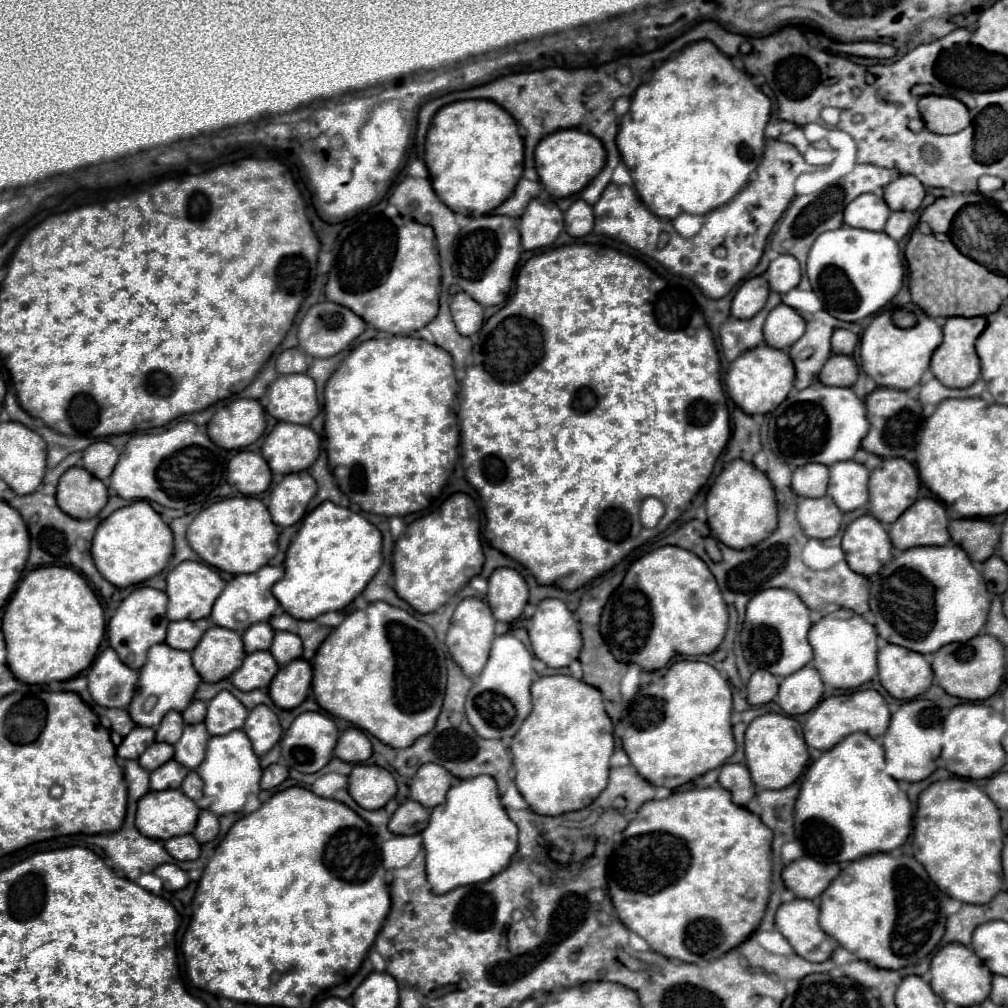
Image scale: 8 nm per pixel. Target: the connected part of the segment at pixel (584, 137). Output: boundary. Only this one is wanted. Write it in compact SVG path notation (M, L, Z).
M557 130L543 138L535 148L535 170L539 174L545 190L555 198L567 198L581 192L603 168L605 164L605 148L589 132L581 130Z

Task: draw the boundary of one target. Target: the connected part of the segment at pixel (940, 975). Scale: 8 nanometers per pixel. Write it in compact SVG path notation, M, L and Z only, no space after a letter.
M945 944L931 960L931 988L939 998L957 1006L981 1004L991 992L991 976L993 974L983 966L983 962L979 962L977 954L963 944Z

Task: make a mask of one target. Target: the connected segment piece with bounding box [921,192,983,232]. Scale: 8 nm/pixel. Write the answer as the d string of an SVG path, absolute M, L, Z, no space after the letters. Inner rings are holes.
M969 192L969 194L953 194L953 196L943 196L937 198L931 206L927 206L921 212L921 222L927 222L931 232L949 232L953 216L965 206L965 204L977 204L981 202L983 196L979 192Z

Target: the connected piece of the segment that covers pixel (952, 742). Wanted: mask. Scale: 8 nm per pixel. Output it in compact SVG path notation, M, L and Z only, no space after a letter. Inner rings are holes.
M959 704L943 719L943 746L937 764L959 778L987 778L1005 764L1007 754L1001 746L1005 732L1007 722L1001 712L983 704Z

